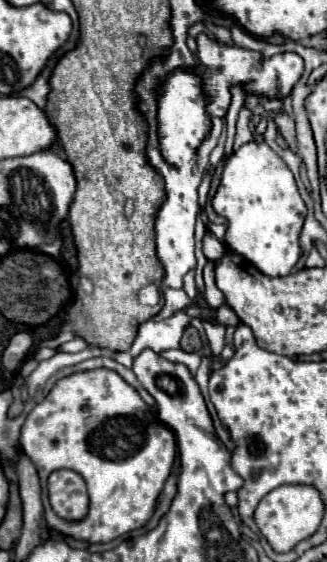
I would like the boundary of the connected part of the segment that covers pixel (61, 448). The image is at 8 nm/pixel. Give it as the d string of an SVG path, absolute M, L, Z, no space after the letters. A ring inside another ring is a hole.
M107 368L75 372L71 376L61 378L45 396L45 400L39 402L29 412L21 428L19 442L23 446L23 452L37 466L41 486L43 486L43 508L45 508L47 526L65 536L73 536L77 540L87 540L87 542L109 542L125 532L143 528L155 512L157 498L161 496L163 484L169 478L177 456L175 434L157 420L157 416L151 412L151 408L143 402L143 398L137 394L133 386L129 386L115 370L107 370ZM61 468L79 472L87 482L91 504L89 504L87 518L81 522L67 522L59 518L49 506L47 478L53 470L61 470Z

